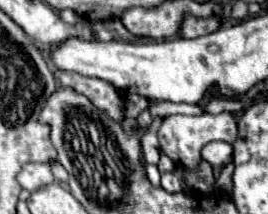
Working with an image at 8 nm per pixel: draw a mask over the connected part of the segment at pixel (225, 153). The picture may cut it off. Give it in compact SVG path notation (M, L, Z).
M209 142L203 148L203 160L207 160L211 166L223 166L231 160L233 146L227 142Z

